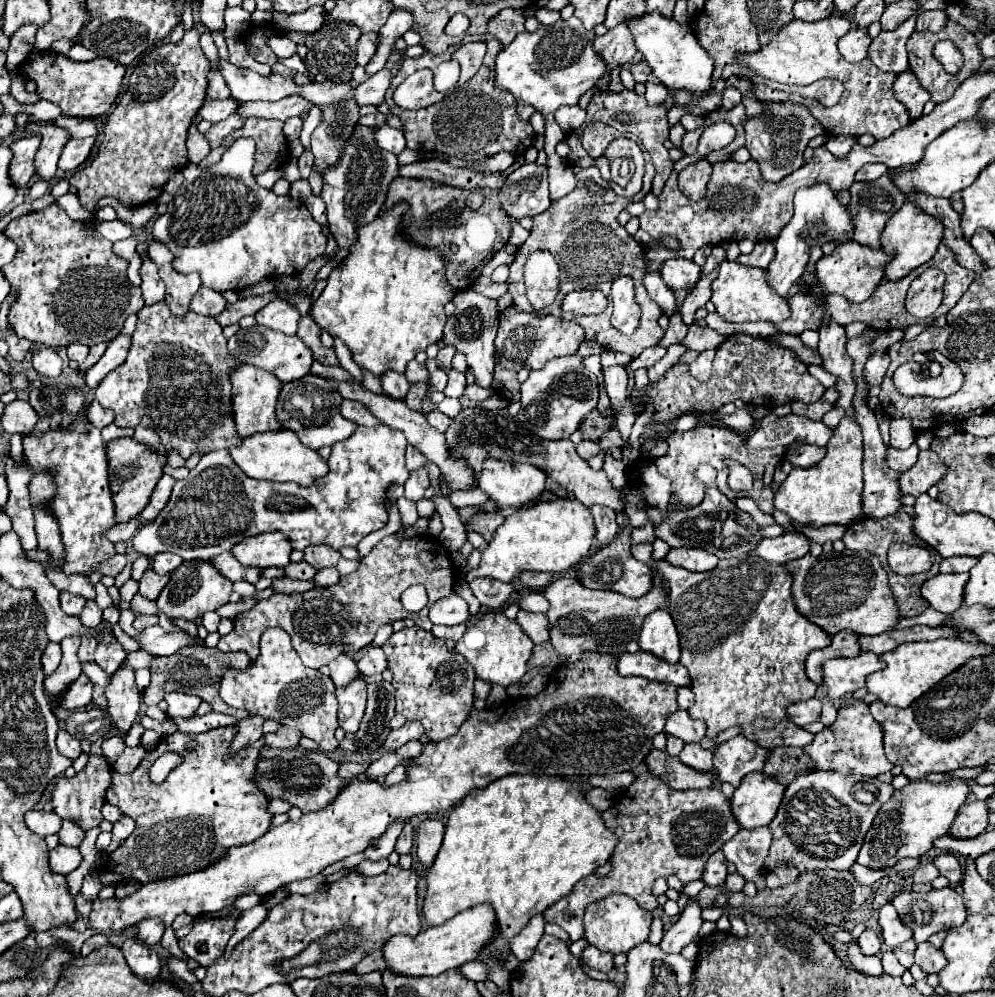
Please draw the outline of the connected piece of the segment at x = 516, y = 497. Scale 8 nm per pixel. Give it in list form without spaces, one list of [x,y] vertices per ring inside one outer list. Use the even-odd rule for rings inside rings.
[[[487,459],[477,483],[501,509],[519,509],[531,505],[545,491],[545,473],[527,463]]]

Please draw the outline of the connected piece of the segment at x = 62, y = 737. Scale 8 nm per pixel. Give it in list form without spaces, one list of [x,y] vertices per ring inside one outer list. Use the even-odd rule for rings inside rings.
[[[59,731],[59,735],[57,735],[57,749],[61,755],[65,755],[69,759],[77,759],[81,755],[79,739],[67,737],[67,733],[63,733],[63,731]]]

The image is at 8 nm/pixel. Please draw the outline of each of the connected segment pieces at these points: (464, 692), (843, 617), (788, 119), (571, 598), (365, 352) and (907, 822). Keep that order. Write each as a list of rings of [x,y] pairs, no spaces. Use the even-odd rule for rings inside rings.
[[[417,625],[393,633],[383,645],[383,651],[389,659],[389,671],[393,673],[391,683],[397,689],[397,713],[409,721],[419,721],[431,741],[453,737],[473,707],[475,671],[465,657]]]
[[[831,551],[819,557],[807,555],[799,561],[787,563],[793,575],[793,597],[799,613],[809,621],[835,635],[843,629],[851,629],[859,635],[879,635],[891,631],[899,621],[899,607],[891,587],[887,583],[887,573],[879,559],[867,551]]]
[[[769,103],[769,107],[757,115],[757,117],[747,117],[743,121],[743,129],[747,135],[747,143],[745,147],[749,149],[751,157],[759,163],[761,175],[765,181],[771,183],[779,183],[783,177],[787,177],[789,173],[793,173],[795,169],[805,165],[805,149],[807,143],[823,133],[823,125],[811,115],[807,105],[799,105],[799,103]]]
[[[559,577],[549,583],[543,591],[549,601],[547,619],[551,623],[551,645],[557,649],[561,663],[571,663],[581,657],[585,649],[599,649],[599,653],[637,653],[639,651],[639,631],[643,619],[661,609],[667,601],[663,589],[651,589],[641,599],[623,597],[611,591],[591,591],[583,589],[571,577]]]
[[[399,203],[393,209],[381,211],[369,225],[359,227],[357,241],[347,259],[331,271],[325,291],[311,305],[313,321],[323,331],[339,337],[351,349],[355,363],[375,375],[383,375],[387,369],[405,373],[405,365],[415,359],[417,351],[425,351],[431,343],[441,341],[445,327],[443,305],[455,295],[455,289],[445,279],[445,261],[441,253],[403,237],[403,213],[407,211],[409,205]]]
[[[953,779],[945,783],[911,781],[903,789],[895,791],[875,815],[871,831],[867,831],[863,849],[857,857],[857,863],[871,869],[885,869],[893,867],[897,863],[895,859],[925,855],[933,847],[933,839],[949,833],[949,827],[969,793],[971,787],[963,779]]]

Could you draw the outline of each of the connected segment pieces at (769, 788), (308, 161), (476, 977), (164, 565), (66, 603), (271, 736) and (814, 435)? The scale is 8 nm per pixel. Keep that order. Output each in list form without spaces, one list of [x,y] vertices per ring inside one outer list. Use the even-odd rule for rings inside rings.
[[[765,773],[745,775],[731,797],[731,807],[739,825],[743,829],[769,825],[781,805],[785,789],[783,783]]]
[[[303,151],[303,155],[297,159],[299,163],[299,171],[301,171],[301,177],[307,179],[311,175],[311,165],[313,165],[313,155],[311,151]]]
[[[481,961],[461,965],[459,971],[461,971],[463,975],[467,975],[469,979],[473,979],[473,981],[485,981],[485,979],[489,977],[489,967],[487,967],[487,963],[481,963]]]
[[[157,553],[155,555],[155,563],[153,563],[153,571],[159,575],[167,575],[171,571],[175,571],[179,565],[183,563],[183,559],[175,553]]]
[[[61,591],[59,601],[61,601],[61,609],[63,609],[67,615],[71,615],[71,617],[77,617],[77,615],[81,613],[83,605],[85,605],[85,599],[83,599],[83,597],[73,595],[73,593],[69,593],[69,591]]]
[[[281,727],[277,733],[267,733],[265,735],[265,743],[267,747],[277,747],[277,749],[289,749],[299,745],[299,739],[303,737],[303,733],[299,729],[289,729],[289,727]]]
[[[769,413],[761,421],[761,427],[749,435],[749,445],[753,449],[765,449],[779,445],[789,447],[799,441],[807,445],[825,447],[831,437],[833,437],[833,427],[823,425],[823,421],[811,421],[807,417],[799,417],[793,413],[785,417]]]

